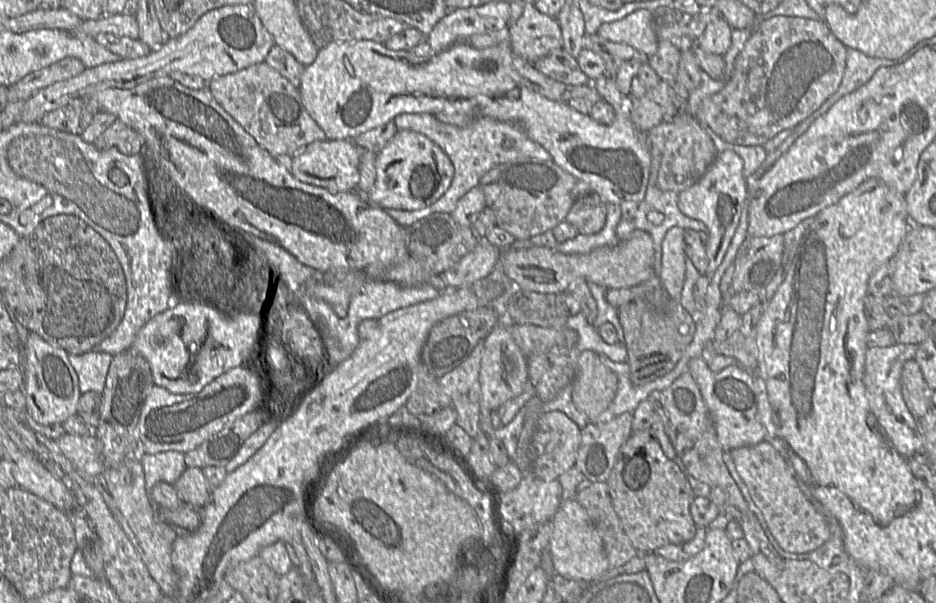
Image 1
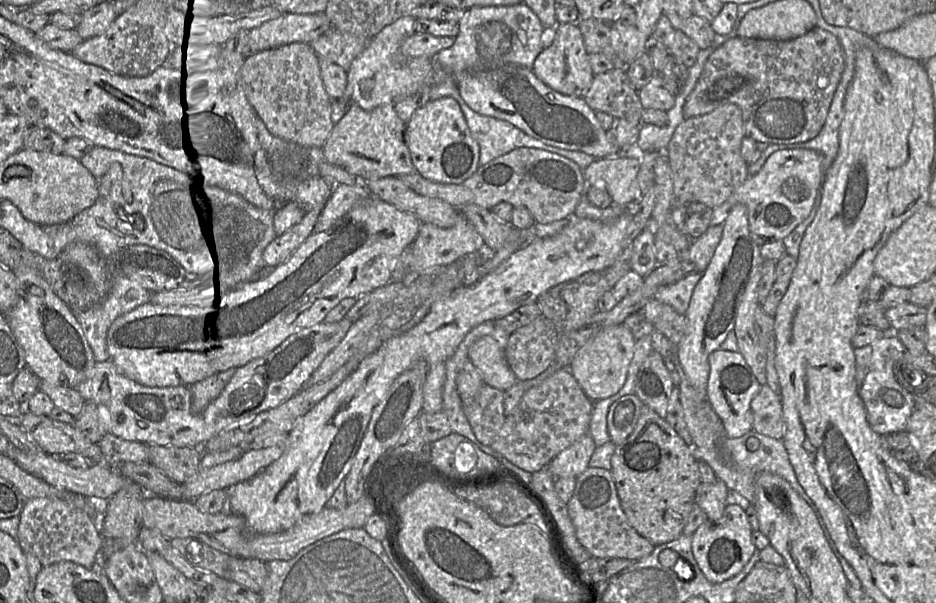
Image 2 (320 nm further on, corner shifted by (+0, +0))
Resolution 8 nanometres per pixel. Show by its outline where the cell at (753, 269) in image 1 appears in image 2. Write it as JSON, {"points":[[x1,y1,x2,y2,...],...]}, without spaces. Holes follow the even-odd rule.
{"points":[[762,266,757,274,753,276,749,282,741,304,739,306,735,326,733,332,737,338,737,345,741,355,744,357,746,363,750,367,753,375,759,382,759,384,766,385,766,363,767,363,767,351,771,340,775,342,774,333,774,318,767,315,763,310,761,304,757,299,757,287,762,276]]}

